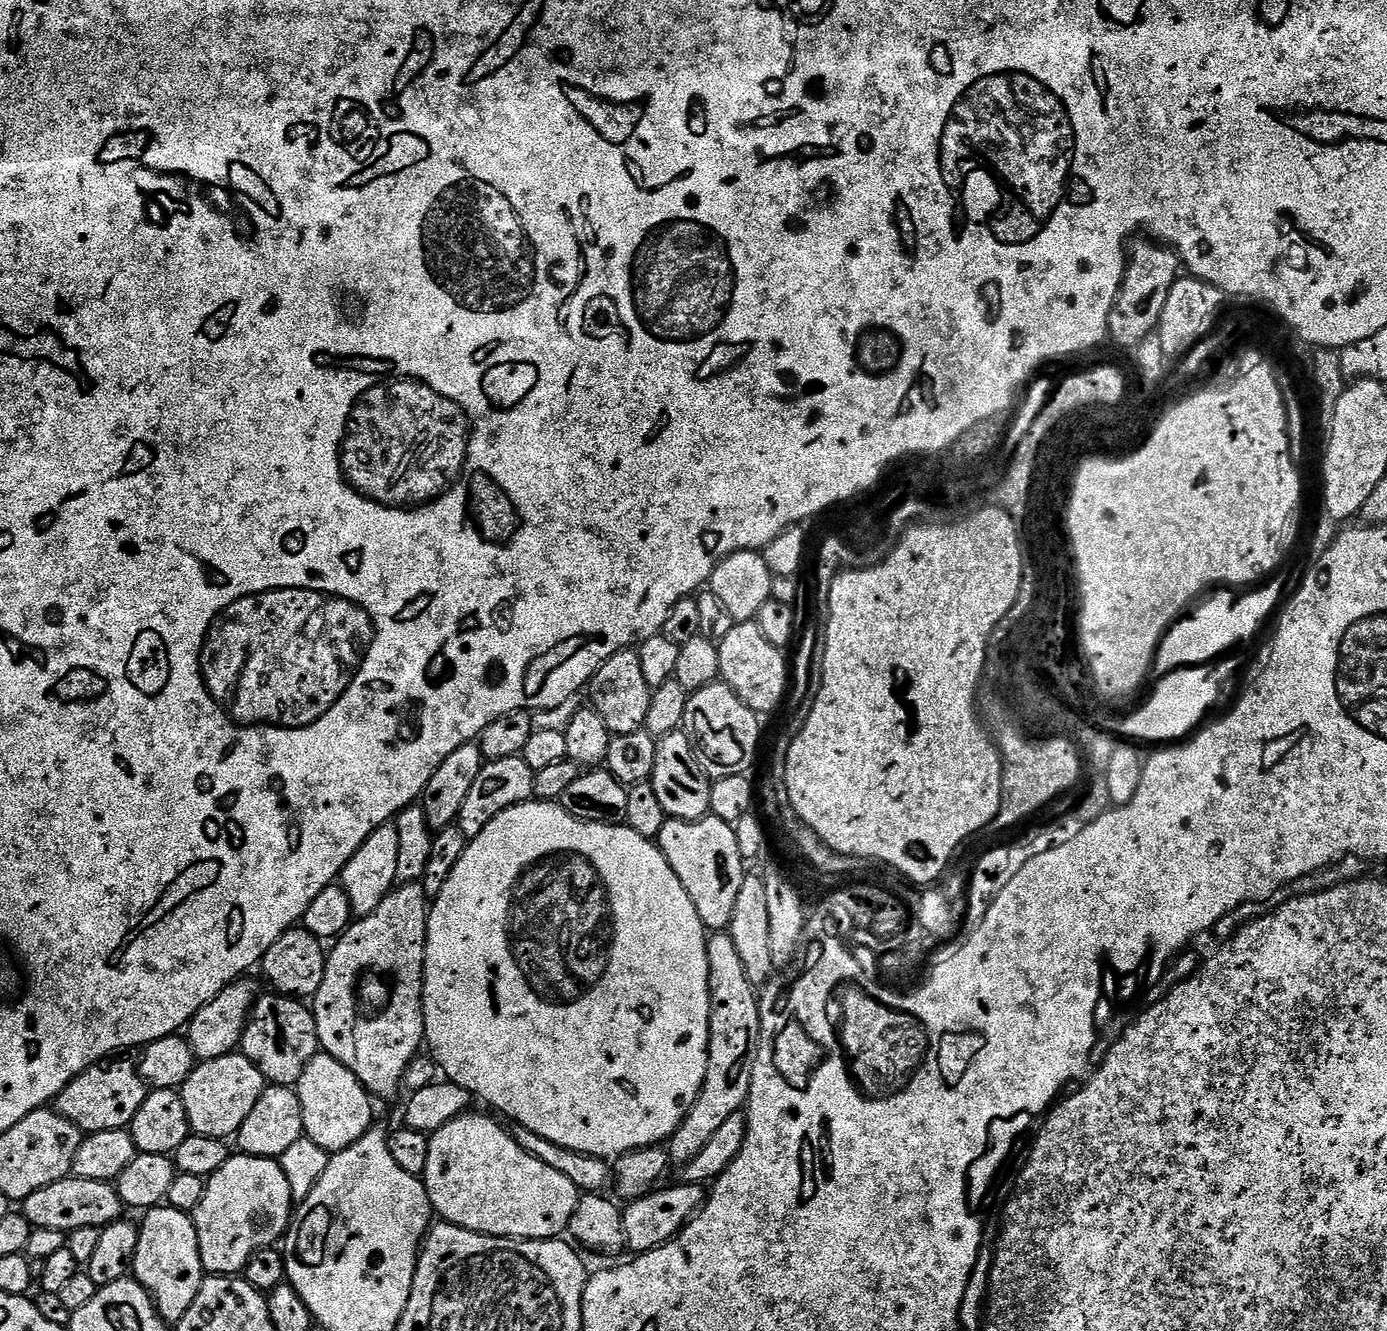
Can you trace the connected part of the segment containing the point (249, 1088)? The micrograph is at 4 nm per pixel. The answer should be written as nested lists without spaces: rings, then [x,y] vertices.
[[[229,1054],[222,1058],[199,1061],[190,1078],[186,1078],[186,1082],[178,1091],[182,1098],[182,1106],[186,1106],[189,1129],[198,1136],[227,1141],[228,1136],[235,1137],[239,1133],[242,1122],[246,1122],[250,1110],[254,1110],[254,1102],[258,1102],[265,1087],[265,1078],[258,1070],[258,1066],[254,1066],[254,1062],[250,1062],[242,1054]]]

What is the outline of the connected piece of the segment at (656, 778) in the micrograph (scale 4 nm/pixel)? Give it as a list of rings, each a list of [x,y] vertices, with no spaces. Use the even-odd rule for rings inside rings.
[[[677,730],[659,737],[656,741],[656,757],[651,784],[658,802],[662,802],[665,817],[674,820],[700,820],[709,815],[710,786],[712,780],[696,756],[696,745],[687,731]]]

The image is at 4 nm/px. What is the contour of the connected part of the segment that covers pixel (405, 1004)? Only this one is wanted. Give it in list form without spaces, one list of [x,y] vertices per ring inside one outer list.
[[[423,883],[401,884],[392,889],[382,902],[368,916],[361,916],[348,925],[348,929],[341,934],[339,940],[331,945],[327,953],[326,974],[322,974],[322,986],[318,986],[316,995],[311,997],[310,1007],[316,1025],[320,1047],[327,1055],[333,1056],[342,1066],[346,1066],[362,1082],[362,1086],[373,1097],[388,1100],[396,1091],[401,1091],[402,1081],[410,1062],[415,1056],[421,1055],[424,1039],[424,947],[428,941],[428,914],[430,911],[430,898],[424,893]]]

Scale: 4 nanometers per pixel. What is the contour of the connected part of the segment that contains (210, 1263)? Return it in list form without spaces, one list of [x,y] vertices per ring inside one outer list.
[[[243,1154],[229,1155],[226,1163],[215,1174],[207,1177],[202,1202],[194,1213],[198,1250],[202,1254],[202,1266],[205,1273],[243,1273],[246,1262],[250,1262],[250,1254],[263,1248],[271,1248],[277,1242],[283,1241],[293,1215],[294,1201],[290,1182],[286,1182],[286,1174],[282,1170],[279,1159]]]

